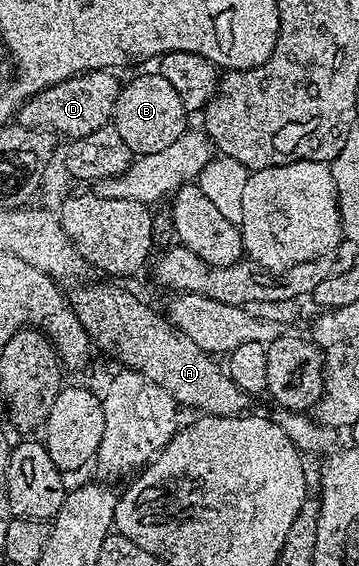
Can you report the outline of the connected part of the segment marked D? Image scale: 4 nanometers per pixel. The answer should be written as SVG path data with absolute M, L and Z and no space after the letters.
M111 69L89 70L67 78L65 82L47 87L42 94L45 99L48 98L48 102L40 102L42 100L39 97L25 101L18 114L19 121L31 128L40 119L44 125L51 124L57 135L65 134L68 140L98 132L113 121L116 101L122 87L121 80L119 81L112 74L115 73Z

